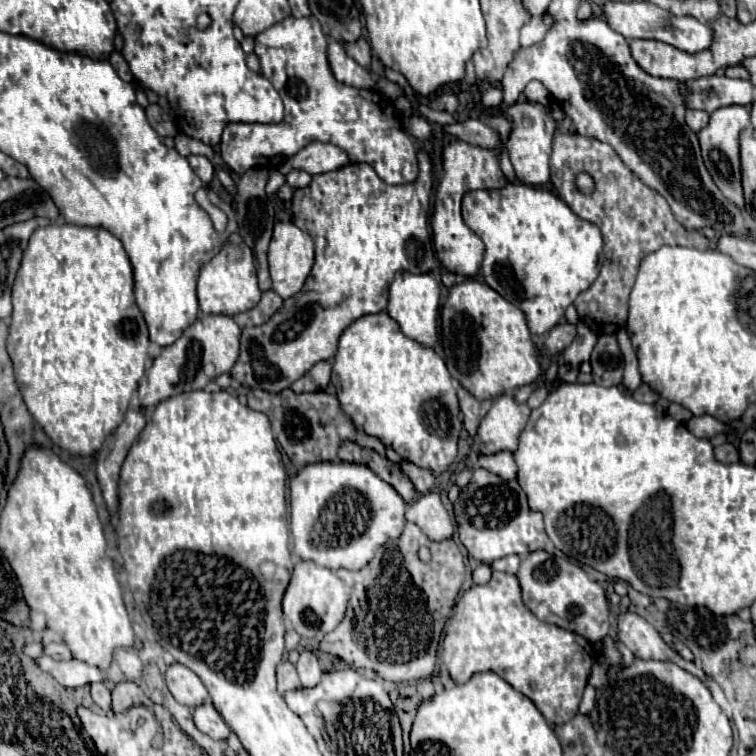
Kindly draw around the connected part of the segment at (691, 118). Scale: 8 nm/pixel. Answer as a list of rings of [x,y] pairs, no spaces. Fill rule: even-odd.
[[[689,109],[685,121],[687,121],[687,125],[697,133],[697,131],[701,131],[701,129],[709,123],[709,113],[707,113],[707,111],[695,111],[695,109]]]

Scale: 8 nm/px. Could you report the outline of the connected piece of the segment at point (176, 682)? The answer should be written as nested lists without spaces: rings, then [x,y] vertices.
[[[175,663],[167,669],[167,687],[171,695],[185,707],[197,707],[209,699],[201,679],[181,663]]]

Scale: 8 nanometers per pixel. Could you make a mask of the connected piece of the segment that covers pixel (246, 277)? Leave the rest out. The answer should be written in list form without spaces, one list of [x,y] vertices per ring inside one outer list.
[[[233,233],[225,241],[217,257],[213,257],[209,263],[201,267],[199,281],[197,281],[197,297],[199,297],[199,307],[203,313],[229,315],[229,317],[249,311],[261,299],[261,291],[257,287],[253,251],[243,243],[239,233]]]

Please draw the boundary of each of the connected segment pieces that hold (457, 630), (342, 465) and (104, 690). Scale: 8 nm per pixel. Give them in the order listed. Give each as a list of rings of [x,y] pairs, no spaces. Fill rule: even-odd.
[[[493,571],[493,577],[487,585],[473,585],[455,603],[453,615],[445,627],[443,661],[455,683],[467,683],[473,677],[473,673],[481,673],[481,671],[497,673],[509,685],[513,685],[517,691],[529,697],[549,723],[563,725],[579,713],[583,689],[587,685],[587,677],[593,665],[593,645],[589,641],[583,643],[579,635],[533,617],[533,613],[529,613],[529,609],[525,609],[521,601],[521,587],[517,577],[509,573]]]
[[[341,459],[309,463],[291,479],[289,489],[295,553],[321,567],[359,571],[379,547],[403,533],[407,503],[367,465]]]
[[[93,683],[91,695],[97,705],[111,705],[111,689],[105,683]]]

